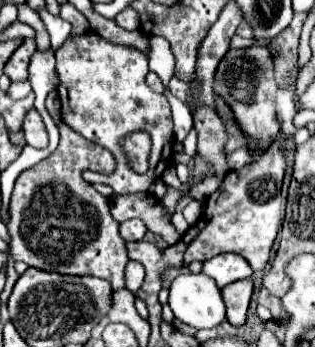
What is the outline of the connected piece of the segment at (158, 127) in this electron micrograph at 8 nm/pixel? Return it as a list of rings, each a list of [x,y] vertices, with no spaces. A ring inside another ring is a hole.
[[[88,31],[81,36],[69,36],[67,42],[59,48],[57,52],[57,74],[59,74],[59,86],[57,86],[57,94],[59,94],[59,102],[61,102],[61,116],[63,122],[73,128],[77,134],[81,134],[83,138],[101,144],[103,148],[107,148],[115,160],[117,160],[117,170],[113,176],[99,176],[99,172],[84,171],[83,179],[89,184],[107,184],[113,188],[115,194],[137,194],[137,192],[147,192],[151,182],[155,182],[157,178],[161,178],[163,170],[167,166],[173,164],[171,154],[173,154],[173,142],[175,142],[175,134],[173,134],[173,120],[171,120],[171,108],[169,102],[163,94],[155,94],[147,84],[145,84],[145,76],[147,76],[149,68],[147,68],[147,58],[145,54],[141,54],[135,48],[129,46],[115,46],[107,40],[103,40],[99,34]],[[133,132],[147,132],[151,136],[151,152],[149,152],[149,170],[145,176],[139,176],[131,166],[129,160],[121,148],[121,140],[127,134]]]

